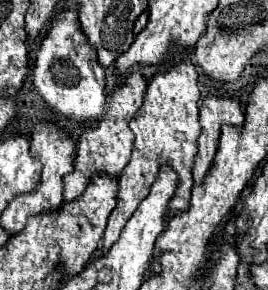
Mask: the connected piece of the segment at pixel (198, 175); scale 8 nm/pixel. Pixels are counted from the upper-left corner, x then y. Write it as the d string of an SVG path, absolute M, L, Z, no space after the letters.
M207 96L199 108L199 124L201 134L197 140L197 154L195 154L195 166L193 166L193 182L199 184L203 176L207 174L207 168L211 168L211 160L217 152L219 142L219 128L223 122L229 124L241 124L243 110L237 100L231 98L219 98L219 96Z

